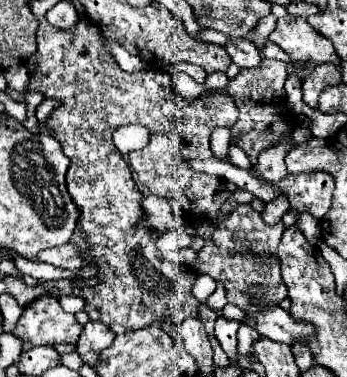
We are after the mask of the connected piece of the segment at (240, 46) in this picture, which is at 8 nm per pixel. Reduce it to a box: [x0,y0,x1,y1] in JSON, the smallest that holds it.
[224,39,262,69]

